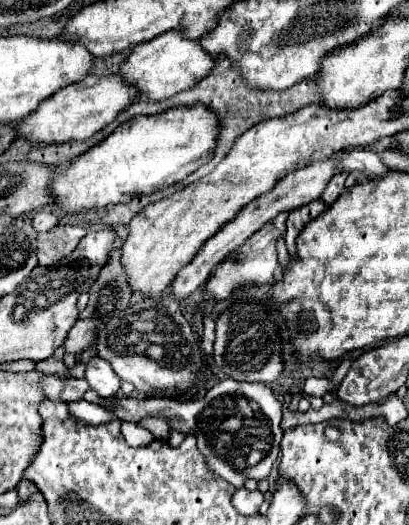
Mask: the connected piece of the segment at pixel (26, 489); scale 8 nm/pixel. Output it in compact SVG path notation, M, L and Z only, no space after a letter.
M22 479L22 481L18 483L16 491L18 491L18 495L20 495L20 499L22 499L22 501L28 501L28 499L30 499L34 493L38 493L38 487L36 487L32 481Z

